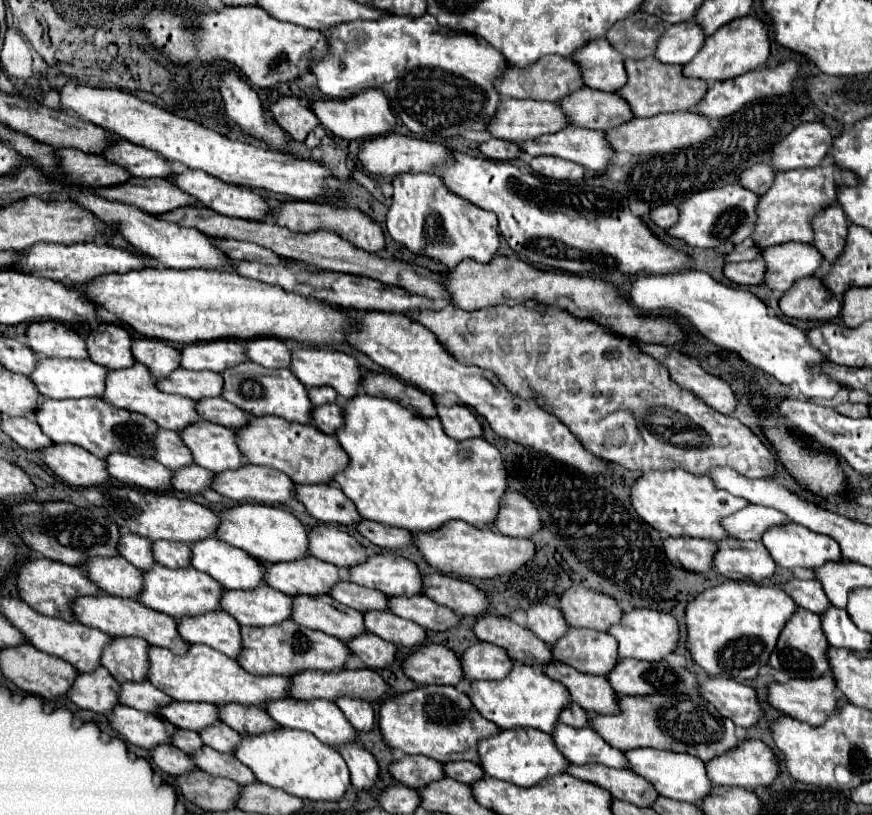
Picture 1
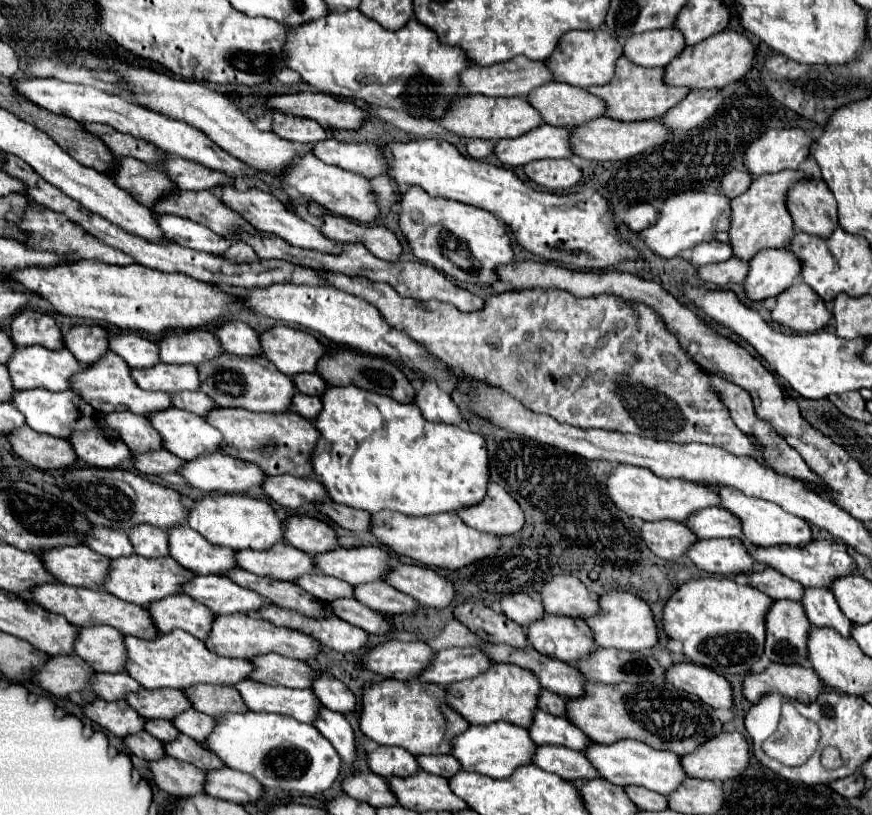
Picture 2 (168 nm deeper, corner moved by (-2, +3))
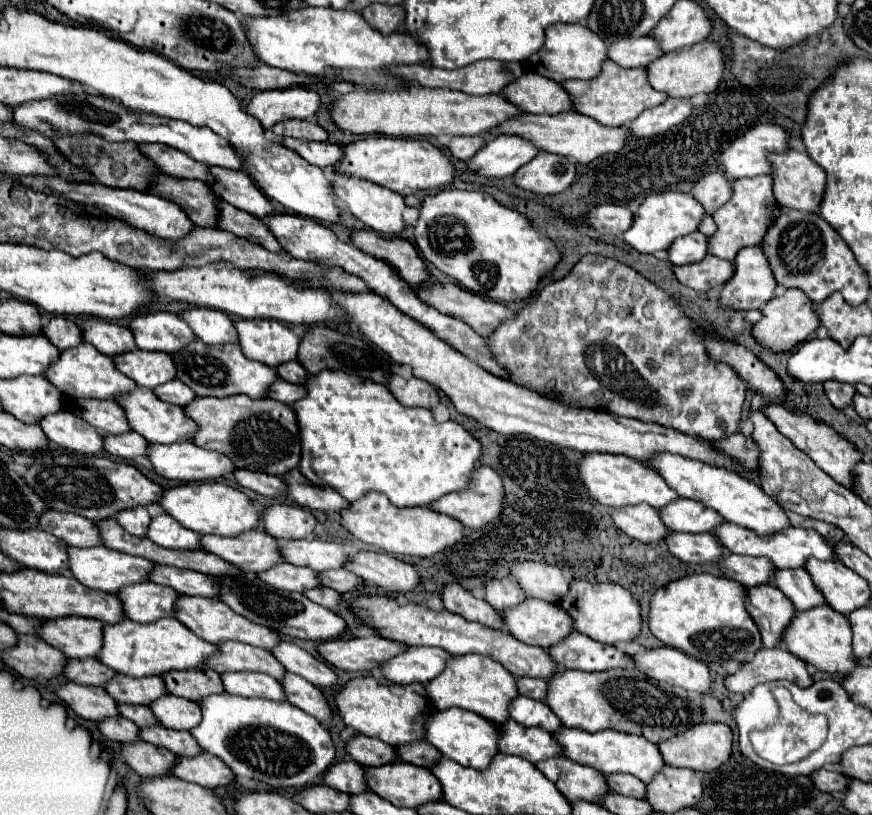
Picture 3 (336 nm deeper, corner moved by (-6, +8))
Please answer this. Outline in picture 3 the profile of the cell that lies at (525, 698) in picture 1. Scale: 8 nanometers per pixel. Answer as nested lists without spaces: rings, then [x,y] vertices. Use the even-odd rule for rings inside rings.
[[[469,654],[453,658],[453,662],[449,662],[443,674],[427,684],[427,694],[437,710],[447,710],[455,706],[469,712],[477,712],[479,716],[487,716],[487,720],[493,720],[497,724],[505,724],[511,718],[509,704],[519,696],[519,690],[517,678],[511,676],[511,672],[507,672],[499,662],[489,660],[485,656]]]

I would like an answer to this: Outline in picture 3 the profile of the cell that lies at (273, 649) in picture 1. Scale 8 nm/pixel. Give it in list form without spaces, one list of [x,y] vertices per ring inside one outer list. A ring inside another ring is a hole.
[[[181,596],[177,600],[177,620],[181,620],[191,632],[195,632],[199,638],[203,638],[203,640],[207,640],[211,644],[221,644],[225,640],[235,640],[235,642],[243,642],[243,644],[261,646],[261,648],[271,650],[283,638],[281,634],[277,634],[271,628],[265,628],[265,626],[259,626],[259,624],[251,624],[249,620],[245,620],[237,612],[233,612],[221,600],[201,600],[201,596]]]

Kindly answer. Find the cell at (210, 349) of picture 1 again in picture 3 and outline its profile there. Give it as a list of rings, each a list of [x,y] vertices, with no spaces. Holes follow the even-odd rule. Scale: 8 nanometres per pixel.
[[[171,312],[141,314],[129,324],[129,328],[133,330],[137,346],[141,350],[171,354],[197,340],[189,324]]]

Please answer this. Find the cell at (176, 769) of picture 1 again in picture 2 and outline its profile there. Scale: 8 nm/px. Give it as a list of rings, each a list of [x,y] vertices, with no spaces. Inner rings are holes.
[[[147,731],[129,735],[129,737],[123,737],[123,745],[125,745],[125,749],[127,749],[131,755],[137,755],[137,757],[147,759],[147,761],[155,761],[155,759],[165,757],[163,743],[157,741],[157,739],[155,739],[153,735],[149,735]]]

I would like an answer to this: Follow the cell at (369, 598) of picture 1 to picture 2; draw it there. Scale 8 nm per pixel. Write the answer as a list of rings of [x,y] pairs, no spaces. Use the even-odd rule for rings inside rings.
[[[321,573],[299,577],[295,585],[299,585],[301,589],[307,589],[307,593],[321,603],[329,603],[339,597],[353,597],[353,587],[349,583]]]

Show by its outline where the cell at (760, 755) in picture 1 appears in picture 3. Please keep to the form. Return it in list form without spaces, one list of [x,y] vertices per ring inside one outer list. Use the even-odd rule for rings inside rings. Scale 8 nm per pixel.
[[[705,722],[705,724],[699,724],[697,728],[689,728],[689,732],[683,732],[673,740],[665,740],[665,744],[661,744],[659,748],[661,748],[661,754],[665,756],[665,764],[669,766],[689,768],[697,772],[713,772],[719,766],[729,762],[731,748],[733,748],[733,732],[727,724]]]

